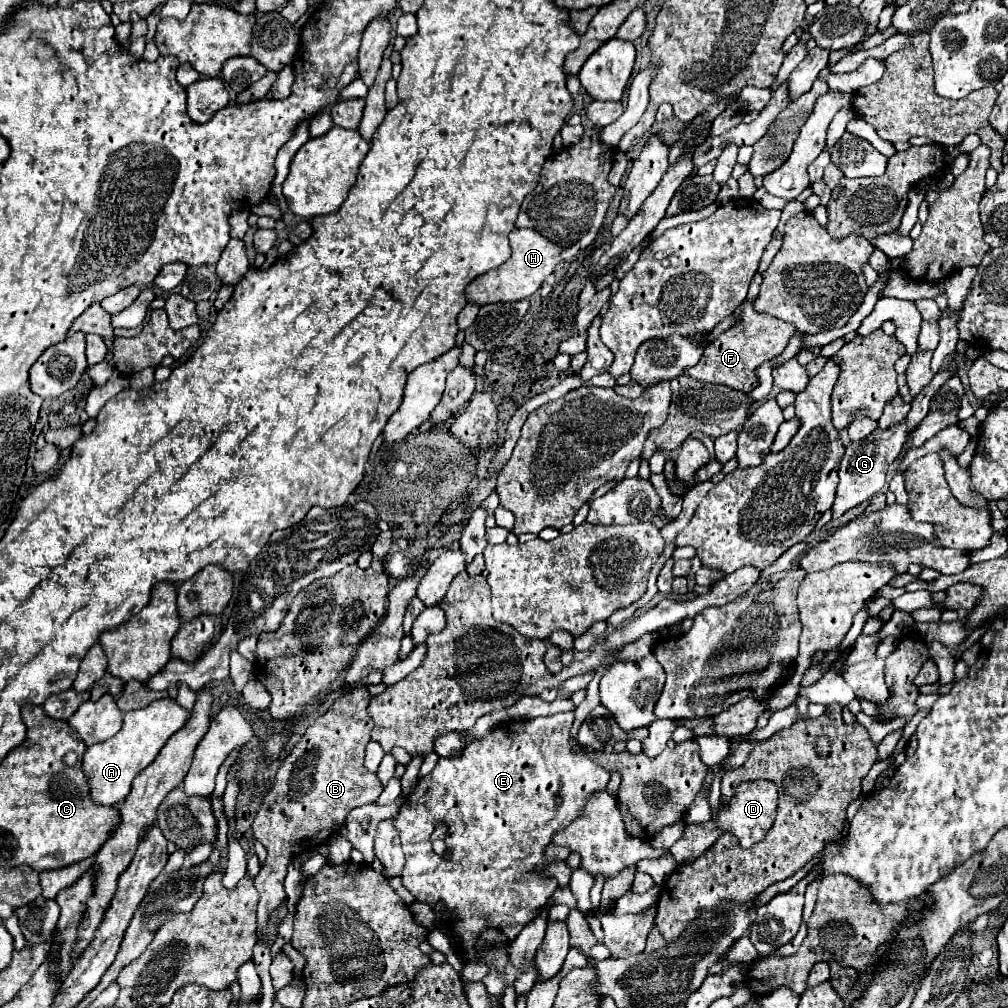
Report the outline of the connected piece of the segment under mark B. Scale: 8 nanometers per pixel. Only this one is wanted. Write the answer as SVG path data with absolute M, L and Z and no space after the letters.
M364 685L344 691L284 757L272 789L260 803L252 829L254 837L266 847L268 857L260 867L260 873L254 877L254 887L260 893L258 929L262 929L270 915L286 901L284 879L292 855L320 847L332 833L340 831L344 819L354 807L374 803L382 793L378 775L364 767L364 749L374 727L366 713L368 699L370 693Z

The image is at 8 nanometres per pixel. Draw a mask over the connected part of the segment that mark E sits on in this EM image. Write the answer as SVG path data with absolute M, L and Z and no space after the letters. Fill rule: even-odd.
M568 711L568 713L558 713L558 715L550 715L550 717L536 717L536 719L528 719L524 721L504 721L502 725L498 725L492 733L472 741L458 757L440 757L438 765L434 767L434 771L426 777L422 777L414 789L412 795L406 797L404 805L400 807L400 813L396 815L394 819L394 825L398 827L400 831L400 841L402 841L402 849L404 849L404 855L406 855L406 865L404 865L404 871L402 871L402 885L416 897L416 901L422 901L422 903L428 903L428 905L434 905L438 899L442 899L446 903L446 907L450 909L450 913L454 915L454 909L456 909L456 919L458 921L450 921L450 933L452 933L452 939L456 943L456 947L460 951L466 951L464 957L466 959L484 959L484 953L474 953L474 951L486 951L490 945L500 945L506 953L508 953L508 947L510 943L516 939L516 935L522 931L524 925L530 923L534 911L538 907L542 907L548 897L556 891L558 883L556 879L542 879L540 871L546 867L544 859L542 859L542 853L544 853L544 847L550 843L552 839L552 833L554 831L560 831L562 827L566 827L574 817L578 817L578 813L582 811L584 807L584 799L594 793L594 791L600 791L608 785L608 779L610 779L610 773L604 771L600 765L592 763L588 757L584 755L576 755L568 743L570 739L570 727L572 727L572 721L574 721L574 713ZM560 791L562 795L562 805L558 807L554 803L554 795ZM438 823L444 823L448 827L448 833L446 836L446 844L448 845L448 857L440 857L433 852L432 845L430 845L430 835L432 831L436 829Z

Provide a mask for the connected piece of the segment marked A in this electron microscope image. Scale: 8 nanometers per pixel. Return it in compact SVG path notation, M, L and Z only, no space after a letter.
M170 697L152 701L144 709L128 711L124 715L122 729L114 737L106 739L102 743L90 745L84 753L82 767L84 767L84 773L88 775L92 801L100 803L100 805L116 805L116 803L124 801L124 797L130 793L132 779L154 761L154 757L164 747L168 737L174 735L180 727L184 727L188 717L190 717L190 711L182 709Z

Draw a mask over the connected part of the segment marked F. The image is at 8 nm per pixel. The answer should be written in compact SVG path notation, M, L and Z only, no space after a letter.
M750 299L736 307L734 317L736 323L704 349L704 355L696 367L688 367L688 371L684 373L704 383L720 383L736 391L750 393L754 389L754 369L760 363L780 355L790 337L796 333L796 327L792 327L792 323L784 323L782 319L756 311Z

